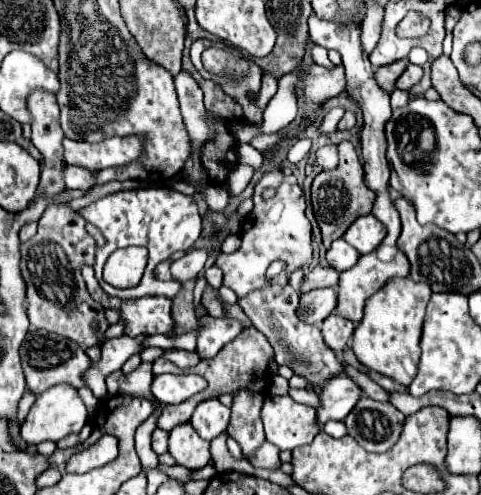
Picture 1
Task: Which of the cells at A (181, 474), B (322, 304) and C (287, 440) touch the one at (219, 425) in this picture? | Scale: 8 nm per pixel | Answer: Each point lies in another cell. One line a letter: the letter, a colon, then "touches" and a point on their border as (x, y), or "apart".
A: apart
B: apart
C: apart

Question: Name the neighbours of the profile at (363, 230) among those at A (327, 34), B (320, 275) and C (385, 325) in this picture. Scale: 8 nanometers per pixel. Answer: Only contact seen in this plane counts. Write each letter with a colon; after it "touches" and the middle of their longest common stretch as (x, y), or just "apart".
A: touches (381, 223)
B: apart
C: apart

